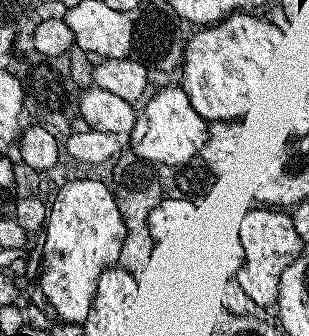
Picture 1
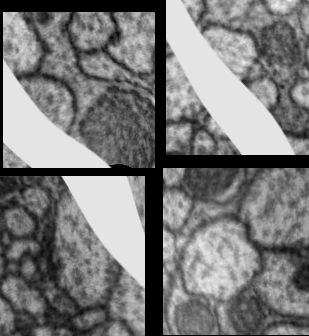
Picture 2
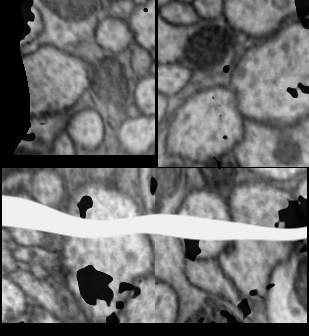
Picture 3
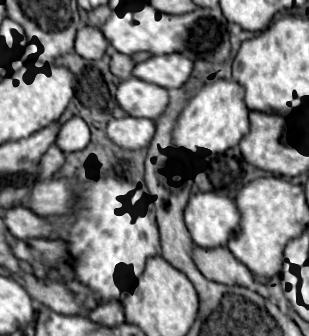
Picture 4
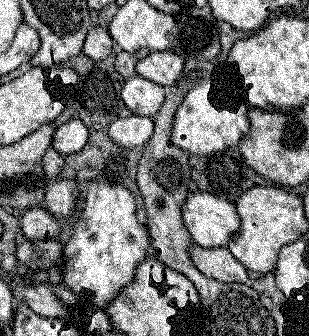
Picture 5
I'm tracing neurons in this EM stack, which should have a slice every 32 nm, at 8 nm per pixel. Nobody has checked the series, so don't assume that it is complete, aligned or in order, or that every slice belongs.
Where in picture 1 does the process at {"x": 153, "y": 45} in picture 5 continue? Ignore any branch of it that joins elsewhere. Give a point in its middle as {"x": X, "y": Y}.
{"x": 152, "y": 32}

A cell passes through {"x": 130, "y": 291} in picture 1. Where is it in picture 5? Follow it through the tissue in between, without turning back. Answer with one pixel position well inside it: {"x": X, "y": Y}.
{"x": 158, "y": 312}

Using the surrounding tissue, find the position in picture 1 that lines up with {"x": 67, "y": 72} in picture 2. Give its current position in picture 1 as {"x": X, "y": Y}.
{"x": 138, "y": 262}

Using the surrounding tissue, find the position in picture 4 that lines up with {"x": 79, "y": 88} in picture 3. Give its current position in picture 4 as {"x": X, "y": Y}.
{"x": 64, "y": 99}

